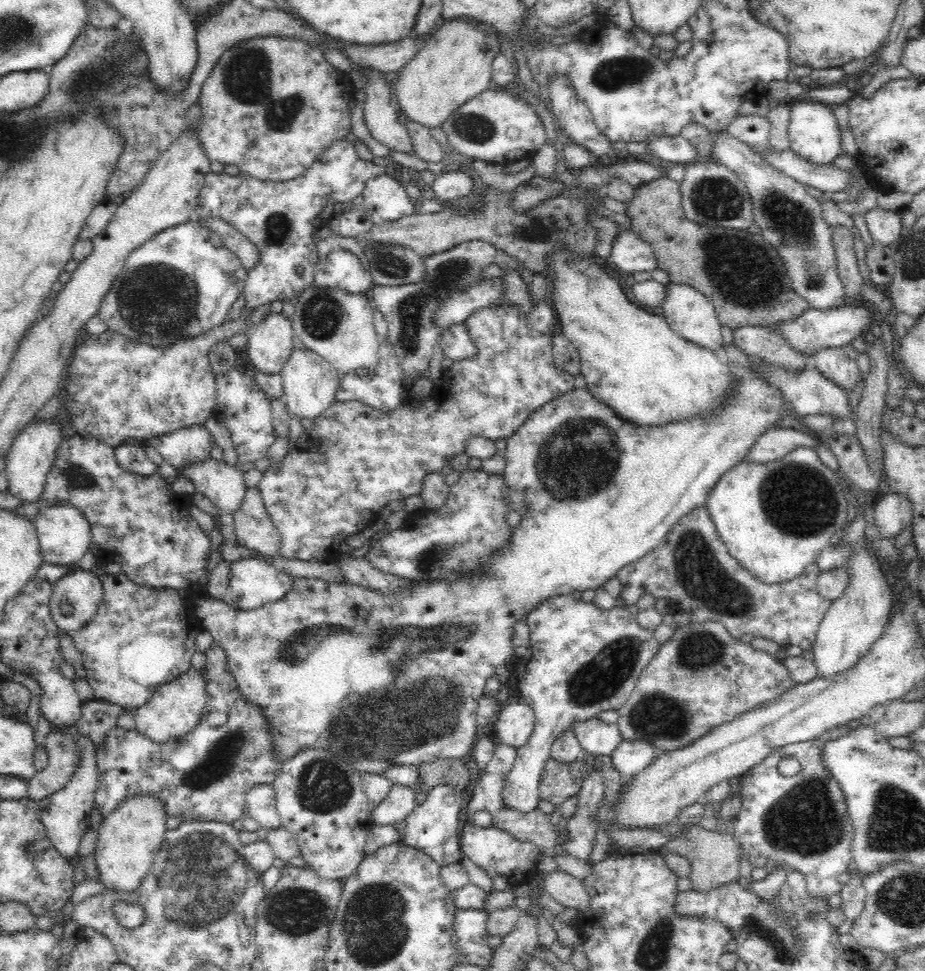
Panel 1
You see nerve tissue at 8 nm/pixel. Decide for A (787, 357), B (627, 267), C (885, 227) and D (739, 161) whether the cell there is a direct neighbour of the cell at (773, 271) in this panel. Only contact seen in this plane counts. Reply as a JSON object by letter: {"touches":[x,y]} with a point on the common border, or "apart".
{"A":{"touches":[750,325]},"B":{"touches":[650,249]},"C":"apart","D":{"touches":[786,269]}}

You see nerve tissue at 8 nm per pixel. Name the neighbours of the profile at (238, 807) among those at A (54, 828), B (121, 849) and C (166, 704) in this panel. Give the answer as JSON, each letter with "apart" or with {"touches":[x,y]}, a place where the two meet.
{"A":{"touches":[97,777]},"B":{"touches":[137,795]},"C":{"touches":[193,728]}}

